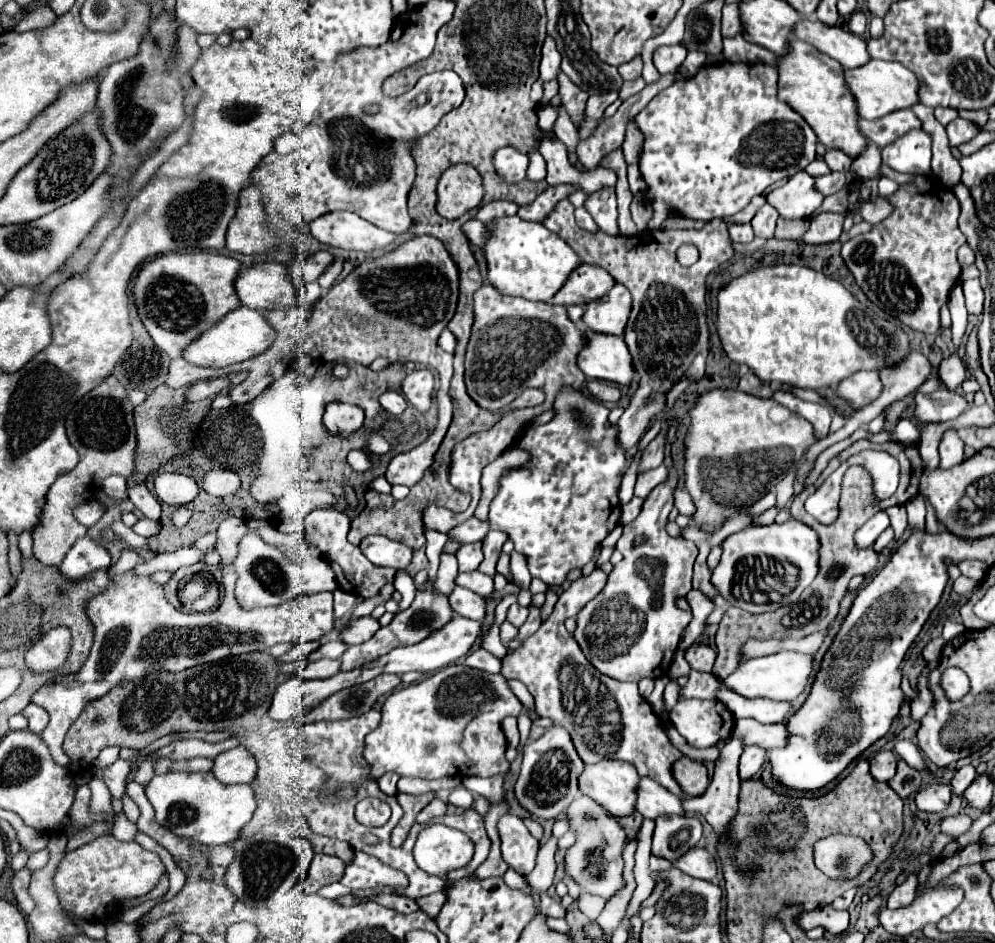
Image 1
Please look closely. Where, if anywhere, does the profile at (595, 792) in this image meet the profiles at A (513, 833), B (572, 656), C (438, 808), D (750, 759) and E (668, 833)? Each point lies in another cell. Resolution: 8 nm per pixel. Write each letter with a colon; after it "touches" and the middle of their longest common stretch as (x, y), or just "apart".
A: apart
B: touches (618, 759)
C: apart
D: apart
E: apart

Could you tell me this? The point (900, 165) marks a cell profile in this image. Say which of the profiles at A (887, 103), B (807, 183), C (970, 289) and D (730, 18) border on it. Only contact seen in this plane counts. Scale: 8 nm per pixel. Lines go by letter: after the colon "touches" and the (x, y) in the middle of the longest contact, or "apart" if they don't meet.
A: apart
B: apart
C: apart
D: apart

